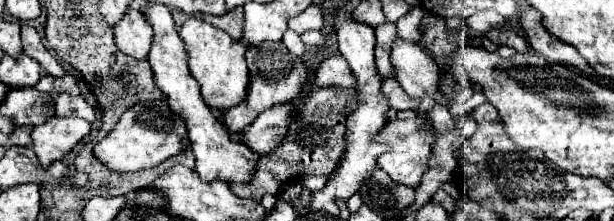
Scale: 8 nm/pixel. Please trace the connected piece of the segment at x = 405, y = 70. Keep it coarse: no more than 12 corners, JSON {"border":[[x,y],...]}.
{"border":[[397,39],[395,79],[421,101],[421,117],[449,107],[439,91],[439,67],[417,43]]}

